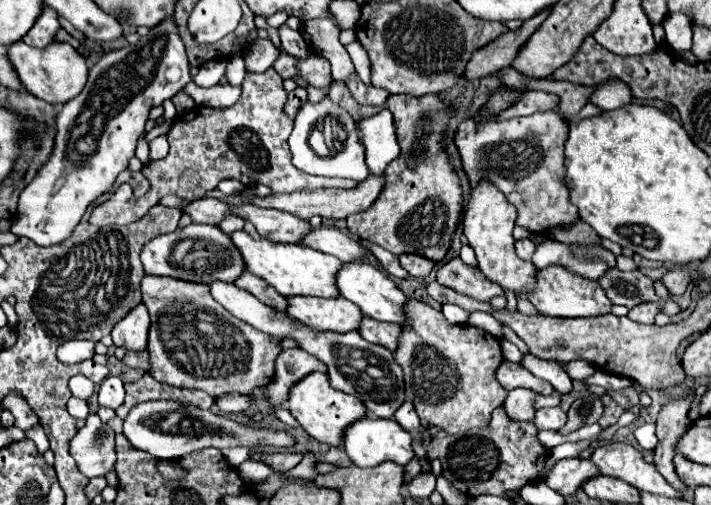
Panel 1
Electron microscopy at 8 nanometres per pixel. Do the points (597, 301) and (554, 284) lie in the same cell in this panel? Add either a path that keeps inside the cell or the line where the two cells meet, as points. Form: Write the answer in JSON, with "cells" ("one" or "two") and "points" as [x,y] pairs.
{"cells":"one","points":[[600,302],[598,308]]}

